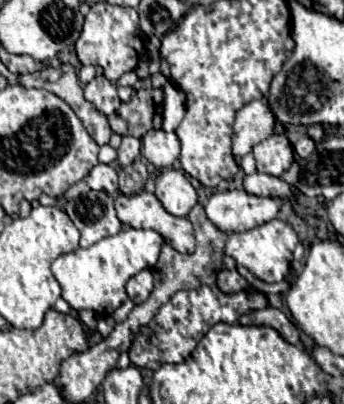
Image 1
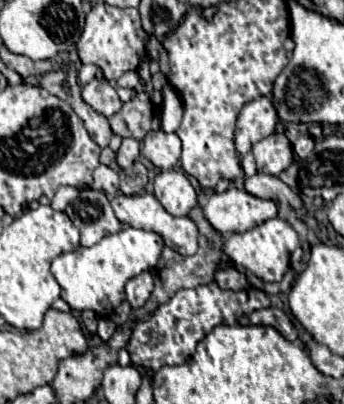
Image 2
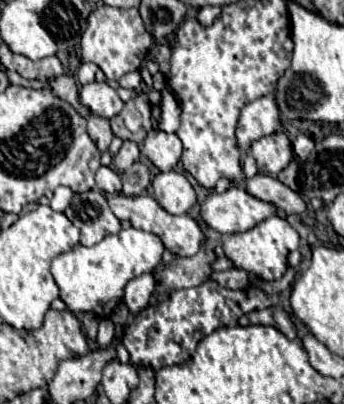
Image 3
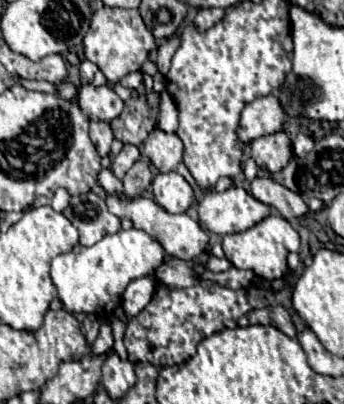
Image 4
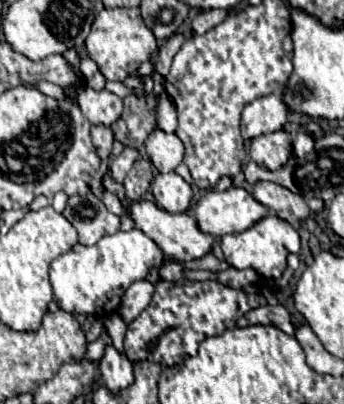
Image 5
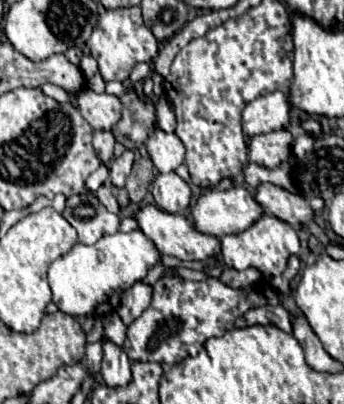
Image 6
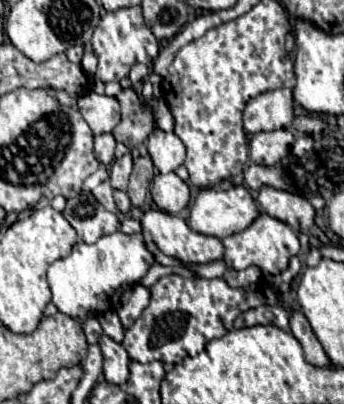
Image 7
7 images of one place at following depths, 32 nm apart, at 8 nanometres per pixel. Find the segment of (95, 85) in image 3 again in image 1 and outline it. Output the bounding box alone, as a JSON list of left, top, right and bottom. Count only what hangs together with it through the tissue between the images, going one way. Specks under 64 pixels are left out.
[84,76,122,116]

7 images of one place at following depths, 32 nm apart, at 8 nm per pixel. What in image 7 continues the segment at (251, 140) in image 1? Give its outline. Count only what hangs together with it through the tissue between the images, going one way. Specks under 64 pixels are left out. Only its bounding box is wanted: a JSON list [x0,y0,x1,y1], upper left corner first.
[244,88,294,134]

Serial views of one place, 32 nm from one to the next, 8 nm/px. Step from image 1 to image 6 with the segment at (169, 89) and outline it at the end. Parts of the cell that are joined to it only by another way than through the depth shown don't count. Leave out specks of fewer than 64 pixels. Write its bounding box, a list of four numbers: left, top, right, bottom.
[156,96,176,132]

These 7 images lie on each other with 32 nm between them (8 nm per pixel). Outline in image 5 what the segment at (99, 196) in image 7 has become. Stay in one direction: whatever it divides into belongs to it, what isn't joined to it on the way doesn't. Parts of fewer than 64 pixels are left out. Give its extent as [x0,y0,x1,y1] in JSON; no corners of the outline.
[102,190,214,262]

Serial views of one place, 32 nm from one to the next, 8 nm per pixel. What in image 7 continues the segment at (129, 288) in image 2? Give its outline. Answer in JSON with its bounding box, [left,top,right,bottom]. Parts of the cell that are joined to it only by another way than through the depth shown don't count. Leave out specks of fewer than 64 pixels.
[118,284,150,328]

